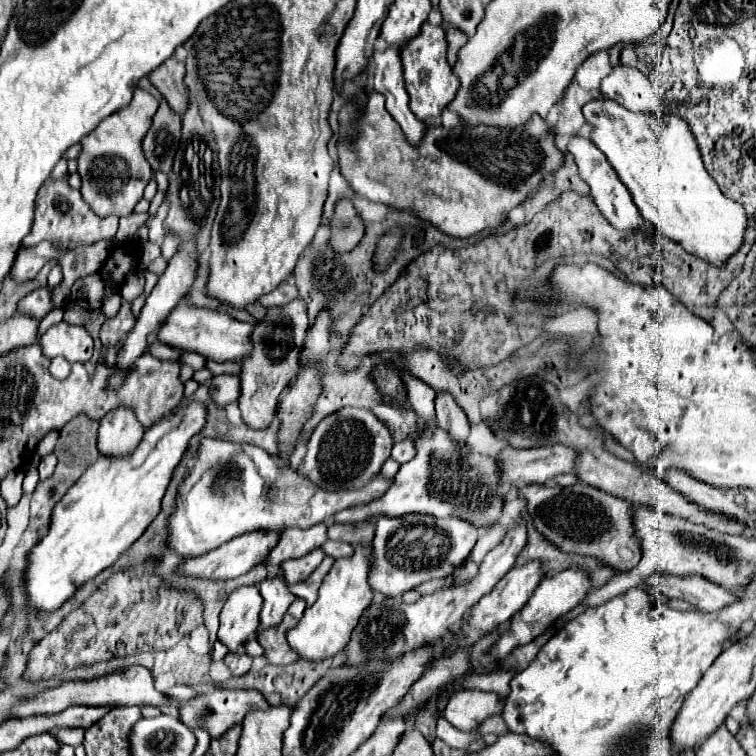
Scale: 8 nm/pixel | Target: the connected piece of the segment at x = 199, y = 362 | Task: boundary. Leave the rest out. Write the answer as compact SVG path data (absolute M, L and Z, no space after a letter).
M184 352L180 359L180 363L190 365L195 371L197 371L205 367L206 359L197 353Z

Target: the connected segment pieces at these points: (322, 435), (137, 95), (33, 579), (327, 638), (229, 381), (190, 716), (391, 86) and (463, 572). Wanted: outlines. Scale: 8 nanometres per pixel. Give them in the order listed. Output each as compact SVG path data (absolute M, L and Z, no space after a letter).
M342 407L326 415L306 441L306 455L298 473L330 491L350 491L368 485L372 475L378 475L392 451L392 435L388 427L368 409Z
M136 87L132 103L128 107L108 115L88 137L82 139L82 153L78 157L82 197L96 215L124 217L134 211L134 205L144 195L144 187L150 179L150 165L144 157L142 141L150 129L156 109L158 101L150 93Z
M192 401L174 415L154 423L130 457L98 457L68 489L52 511L48 533L30 549L24 569L28 613L60 609L86 581L112 567L116 559L144 533L160 511L162 495L174 467L194 433L204 427L204 405Z
M356 547L356 553L350 559L338 559L330 573L324 577L318 601L312 607L306 607L302 619L296 627L286 633L286 641L304 661L320 661L324 657L334 657L344 649L350 639L352 629L356 627L360 615L372 601L372 591L368 585L370 553L366 555L362 547Z
M218 375L208 383L210 397L218 407L226 407L240 399L240 381L238 375Z
M214 689L214 691L208 691L208 693L188 701L186 705L182 705L180 707L180 719L190 729L206 727L210 737L216 739L222 733L226 733L232 725L242 723L244 715L248 711L258 711L258 709L268 709L268 707L272 707L272 705L268 703L268 699L262 693L256 693L256 689Z
M392 45L382 53L374 53L372 57L376 61L376 77L374 77L374 89L386 97L386 109L388 113L400 123L402 131L406 133L408 143L418 147L428 131L426 123L416 119L410 111L410 99L404 87L402 77L402 63L400 63L400 47Z
M474 561L464 563L464 565L462 565L460 569L456 569L456 573L454 573L454 585L462 585L462 583L470 581L476 573L478 573L478 565L476 565Z

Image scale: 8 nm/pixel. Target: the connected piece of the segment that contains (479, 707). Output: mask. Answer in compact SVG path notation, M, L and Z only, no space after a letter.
M460 691L456 697L450 697L444 709L444 719L458 729L474 729L486 717L500 715L502 709L504 701L496 693Z

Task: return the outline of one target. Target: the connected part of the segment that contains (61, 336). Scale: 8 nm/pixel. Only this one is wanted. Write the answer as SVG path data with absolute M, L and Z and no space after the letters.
M60 321L52 325L40 339L42 353L52 359L56 355L66 357L70 363L86 363L94 353L94 339L80 325Z

